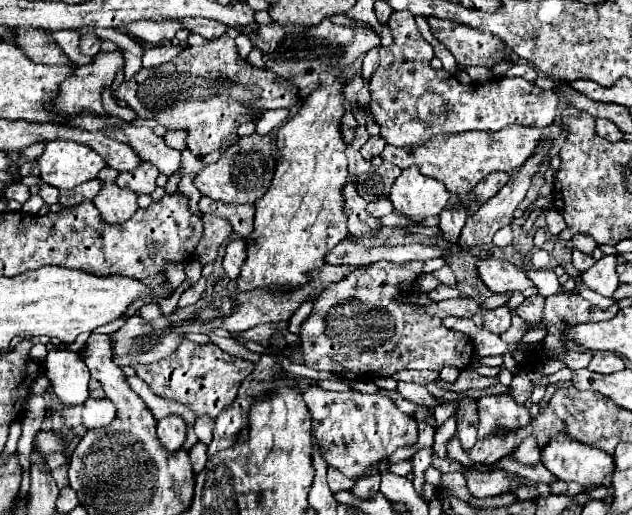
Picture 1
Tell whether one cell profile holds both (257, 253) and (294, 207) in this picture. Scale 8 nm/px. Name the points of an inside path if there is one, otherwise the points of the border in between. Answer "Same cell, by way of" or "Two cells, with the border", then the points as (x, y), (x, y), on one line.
Same cell, by way of (276, 234)

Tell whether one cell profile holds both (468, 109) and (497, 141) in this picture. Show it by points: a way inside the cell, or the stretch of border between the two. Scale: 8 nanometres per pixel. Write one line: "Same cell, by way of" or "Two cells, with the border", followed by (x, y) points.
Two cells, with the border (425, 143), (432, 136), (450, 135), (451, 133), (464, 133), (467, 131), (495, 132), (514, 124), (536, 128), (550, 126)

